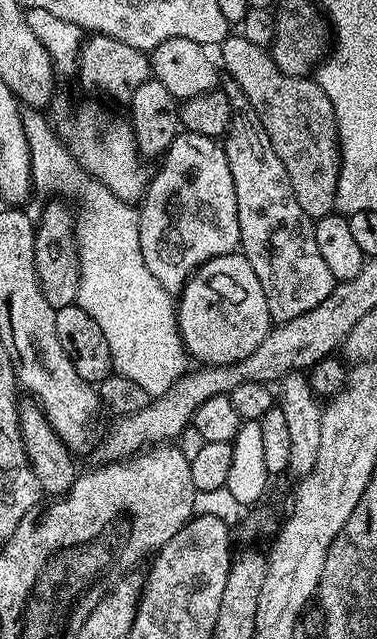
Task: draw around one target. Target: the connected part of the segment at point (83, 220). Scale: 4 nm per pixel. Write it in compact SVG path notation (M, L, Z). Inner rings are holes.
M31 112L23 114L22 122L24 123L25 139L28 141L29 157L30 157L30 178L33 188L38 192L50 193L46 195L55 195L67 200L74 199L78 205L78 213L76 209L76 224L74 227L74 239L78 242L78 262L80 263L80 287L78 288L77 304L84 311L88 311L88 315L92 315L92 319L96 319L100 331L104 331L104 339L108 339L108 351L112 351L112 363L114 364L113 372L124 375L128 379L140 383L140 387L144 387L144 391L148 391L151 398L160 396L164 391L168 391L168 387L172 387L172 383L176 383L176 379L187 372L188 354L186 348L182 345L182 337L178 333L178 317L176 314L175 298L164 287L160 287L160 283L156 279L156 275L152 275L152 271L148 271L148 267L144 263L144 255L140 251L140 223L138 222L138 209L133 204L124 199L116 199L116 195L112 195L112 191L108 191L108 187L104 187L104 183L100 183L92 175L88 175L84 171L78 161L71 155L69 148L63 143L61 136L54 133L49 121L42 115Z

